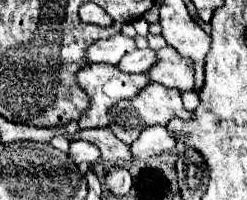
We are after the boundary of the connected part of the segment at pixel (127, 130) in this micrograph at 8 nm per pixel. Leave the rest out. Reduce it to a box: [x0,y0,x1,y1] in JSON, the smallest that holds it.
[109,82,191,144]

